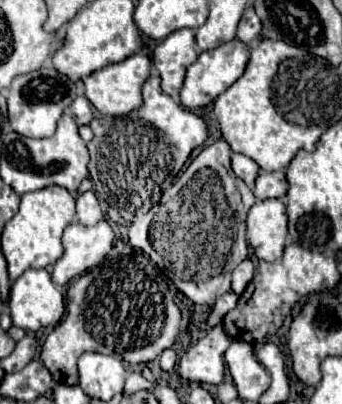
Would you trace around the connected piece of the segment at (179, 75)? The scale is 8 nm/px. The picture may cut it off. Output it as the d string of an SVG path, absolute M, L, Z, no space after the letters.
M189 28L175 30L153 50L153 64L161 76L161 90L179 100L179 90L187 68L197 60L197 46Z

